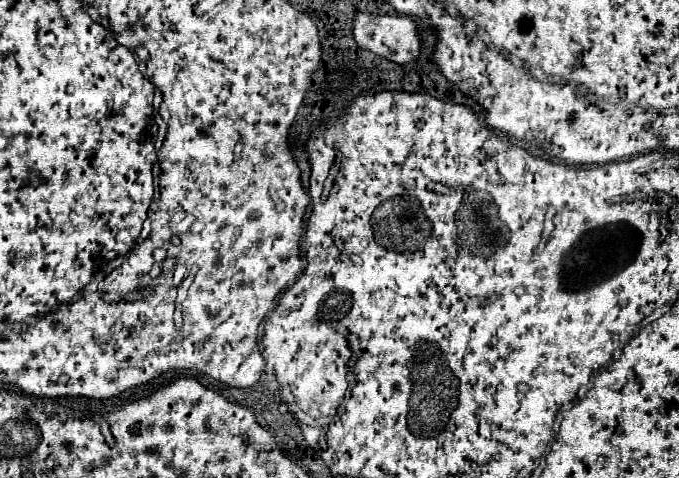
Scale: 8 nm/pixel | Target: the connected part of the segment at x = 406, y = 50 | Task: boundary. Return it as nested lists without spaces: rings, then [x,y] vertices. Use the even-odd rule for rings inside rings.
[[[357,12],[355,20],[353,20],[353,38],[359,48],[399,65],[415,61],[421,49],[421,40],[415,30],[415,22],[407,16],[377,16],[377,14]]]

